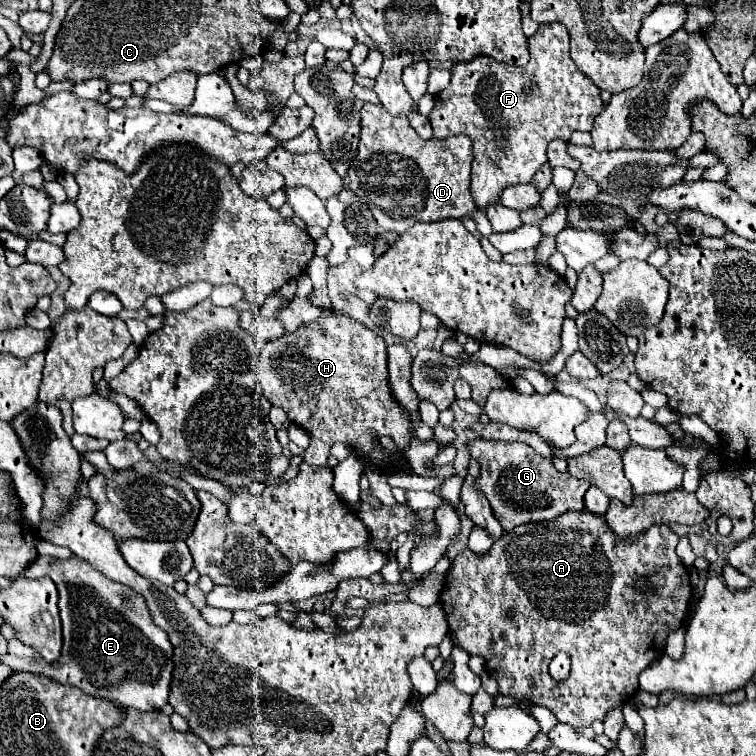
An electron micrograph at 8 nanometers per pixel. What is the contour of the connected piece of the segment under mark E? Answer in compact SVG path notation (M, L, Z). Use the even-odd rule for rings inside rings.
M75 555L67 561L53 559L53 557L39 557L37 563L31 565L27 573L33 573L33 577L51 577L55 581L59 591L59 613L61 613L63 637L65 637L65 645L61 649L61 657L57 659L57 663L47 665L47 661L43 659L31 661L29 673L47 675L57 683L75 685L87 691L89 695L111 699L123 707L133 707L139 711L161 709L167 703L171 669L173 669L171 663L173 647L169 643L167 633L153 623L143 597L139 597L129 587L107 579L103 573L99 573L95 567L91 567L87 561Z

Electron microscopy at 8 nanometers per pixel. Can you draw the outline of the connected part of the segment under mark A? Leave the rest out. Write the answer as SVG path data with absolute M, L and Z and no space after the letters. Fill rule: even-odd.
M567 511L567 513L559 515L557 519L553 519L553 521L519 525L513 531L503 533L501 539L497 539L493 543L493 547L491 547L491 551L487 555L479 557L479 555L475 555L473 551L467 549L467 551L463 551L461 555L457 555L453 559L453 563L451 563L447 575L445 575L443 591L439 595L439 605L443 607L445 617L447 617L447 625L449 625L449 631L451 631L451 641L455 645L461 645L463 651L481 655L485 659L485 671L491 677L495 677L499 693L503 693L503 695L509 693L515 699L527 699L533 705L543 705L559 719L559 723L565 723L565 725L569 725L573 729L589 727L597 719L603 721L609 709L627 703L629 697L635 695L635 691L639 689L639 683L637 683L639 673L645 667L649 667L655 659L659 659L659 655L665 653L665 639L667 639L669 631L677 629L685 619L685 613L687 613L687 607L689 607L689 601L691 601L693 593L691 593L689 569L681 563L681 559L675 553L677 543L679 543L679 537L667 525L653 525L649 531L641 533L639 537L627 539L627 541L619 539L619 537L615 537L611 533L609 525L605 523L605 519L601 515L591 515L589 511ZM639 577L647 577L655 585L655 591L649 597L643 597L641 593L635 591L635 581ZM507 611L515 611L515 615L507 617L505 615ZM557 651L565 651L571 657L571 675L569 675L569 679L565 679L561 683L555 683L549 677L549 671L547 671L549 661L557 655Z

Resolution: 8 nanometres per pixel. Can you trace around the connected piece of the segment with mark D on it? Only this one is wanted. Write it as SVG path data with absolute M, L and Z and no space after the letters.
M365 103L361 109L359 149L347 171L347 187L369 205L381 229L405 233L419 221L433 223L449 217L459 219L475 211L469 193L471 161L471 139L465 135L425 141L415 135L407 117L393 117L381 103Z

